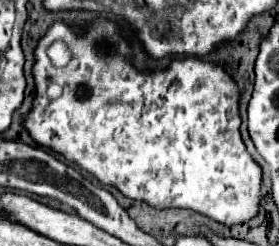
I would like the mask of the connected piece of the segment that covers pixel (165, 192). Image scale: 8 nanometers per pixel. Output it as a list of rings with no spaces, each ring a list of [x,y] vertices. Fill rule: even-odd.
[[[95,19],[83,35],[77,35],[73,27],[55,21],[35,47],[33,77],[35,97],[31,111],[21,115],[21,125],[37,145],[61,153],[103,185],[115,187],[133,201],[145,201],[157,211],[191,209],[229,227],[247,223],[259,215],[263,171],[247,153],[239,135],[241,91],[223,63],[183,57],[173,59],[167,69],[139,71],[133,65],[129,35],[119,23]],[[59,39],[65,41],[73,53],[73,59],[63,69],[53,67],[45,55],[49,41]]]

